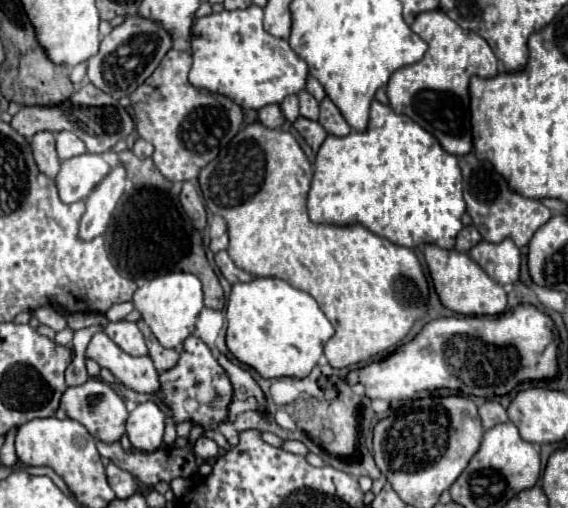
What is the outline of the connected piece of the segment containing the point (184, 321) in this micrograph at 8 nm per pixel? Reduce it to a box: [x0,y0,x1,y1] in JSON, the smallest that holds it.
[133,273,203,349]

